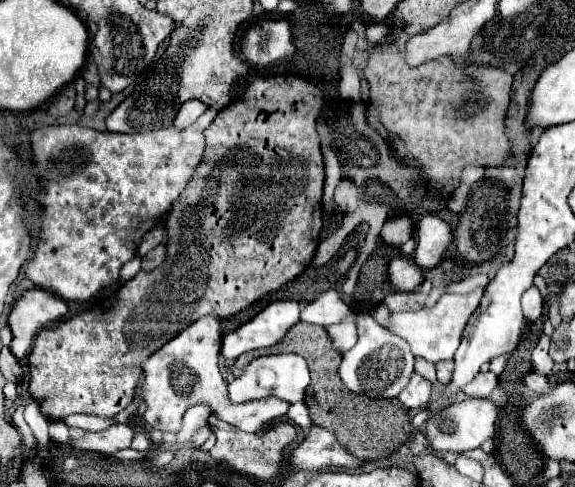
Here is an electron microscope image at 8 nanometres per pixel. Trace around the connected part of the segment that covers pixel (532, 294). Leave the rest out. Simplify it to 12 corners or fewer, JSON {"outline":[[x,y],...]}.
{"outline":[[537,286],[523,292],[523,314],[537,320],[543,312],[543,298]]}

